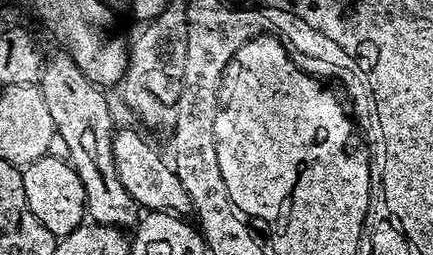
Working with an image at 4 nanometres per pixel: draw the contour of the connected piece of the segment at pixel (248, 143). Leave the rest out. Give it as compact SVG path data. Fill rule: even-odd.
M265 33L242 45L224 68L214 115L215 157L238 209L247 209L255 202L266 204L268 183L272 181L283 181L284 191L290 193L299 182L300 167L305 162L315 164L330 149L361 145L365 141L356 133L355 120L344 111L337 90L324 84L323 78L302 71L293 59L296 60L280 37Z

